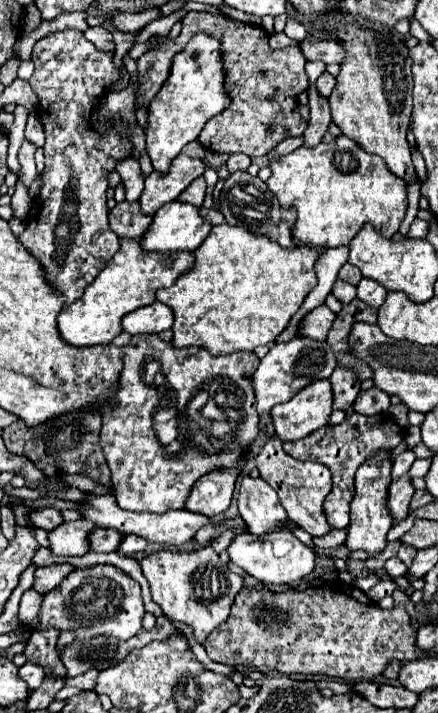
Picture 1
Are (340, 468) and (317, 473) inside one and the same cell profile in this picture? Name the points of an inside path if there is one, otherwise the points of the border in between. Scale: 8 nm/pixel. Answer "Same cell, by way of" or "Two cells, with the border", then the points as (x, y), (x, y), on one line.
Two cells, with the border (285, 451), (295, 460), (318, 462), (319, 464), (324, 464), (331, 471), (332, 490), (325, 498), (324, 512)

